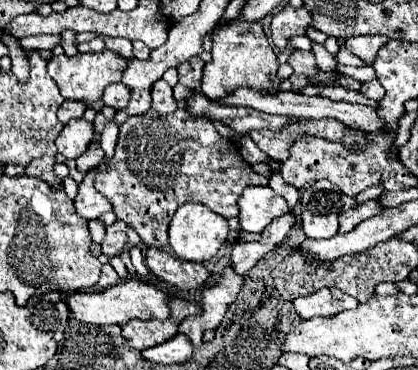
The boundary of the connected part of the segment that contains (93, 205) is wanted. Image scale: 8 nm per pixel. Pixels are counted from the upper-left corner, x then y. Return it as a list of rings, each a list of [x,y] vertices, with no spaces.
[[[109,161],[102,162],[99,167],[95,167],[93,171],[85,173],[85,179],[79,183],[79,193],[77,193],[77,197],[75,197],[73,201],[75,201],[77,213],[79,213],[81,217],[85,217],[85,219],[97,219],[97,217],[101,217],[103,213],[113,211],[111,201],[95,189],[95,175],[103,173],[108,163]]]

